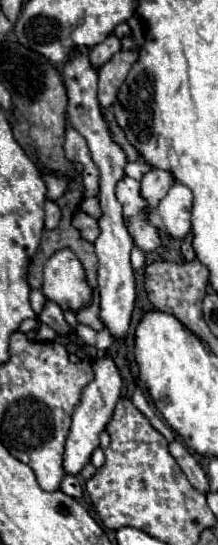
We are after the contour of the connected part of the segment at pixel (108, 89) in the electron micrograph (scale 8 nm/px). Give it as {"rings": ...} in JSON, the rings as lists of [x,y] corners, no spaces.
{"rings":[[[138,48],[134,50],[120,50],[114,54],[102,68],[100,68],[100,80],[98,80],[98,100],[104,108],[110,108],[118,102],[118,88],[122,86],[122,80],[126,80],[126,74],[138,60]]]}

